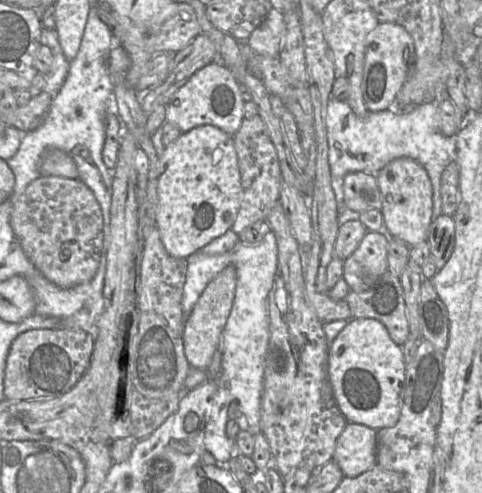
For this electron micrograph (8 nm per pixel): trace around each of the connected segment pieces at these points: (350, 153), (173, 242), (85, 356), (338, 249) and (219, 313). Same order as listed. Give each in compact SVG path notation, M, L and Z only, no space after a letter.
M330 98L325 118L326 135L328 143L328 162L331 176L336 183L338 191L342 192L343 178L347 173L363 171L368 174L377 174L390 161L408 157L419 162L427 171L433 188L433 214L432 221L442 212L441 176L449 163L456 161L456 136L445 136L439 130L438 101L425 103L419 106L398 106L392 103L390 109L368 112L364 118L358 118L346 101Z
M212 125L180 134L159 157L157 194L156 227L170 256L186 259L232 229L242 198L233 137Z
M77 327L33 329L14 339L6 359L4 397L14 401L56 398L69 392L86 373L94 349L94 333Z
M339 205L339 231L334 245L334 256L345 261L357 249L368 229L354 213Z
M225 267L212 279L198 298L184 323L183 344L186 359L192 368L206 370L221 343L222 331L230 315L237 284L236 268Z

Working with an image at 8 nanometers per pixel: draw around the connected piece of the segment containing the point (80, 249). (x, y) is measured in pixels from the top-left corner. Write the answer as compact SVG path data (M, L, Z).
M41 176L19 196L12 197L10 224L24 253L46 279L68 289L90 281L96 274L103 248L103 214L91 189L79 179Z

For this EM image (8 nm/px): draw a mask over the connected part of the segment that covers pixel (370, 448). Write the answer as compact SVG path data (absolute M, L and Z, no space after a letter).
M348 422L338 437L333 455L344 477L357 477L377 465L377 430Z

